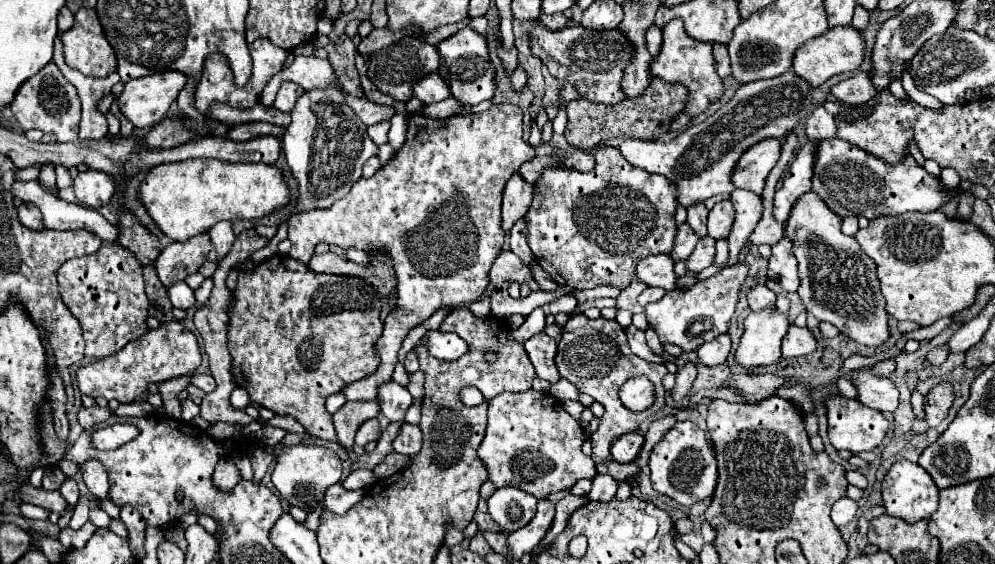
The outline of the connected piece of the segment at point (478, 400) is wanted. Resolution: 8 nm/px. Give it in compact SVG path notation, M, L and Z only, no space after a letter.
M467 386L461 390L461 401L467 406L475 406L484 402L483 395L474 386Z

